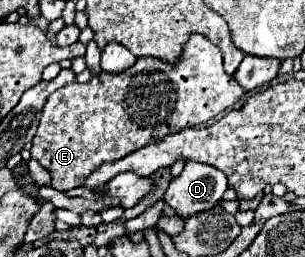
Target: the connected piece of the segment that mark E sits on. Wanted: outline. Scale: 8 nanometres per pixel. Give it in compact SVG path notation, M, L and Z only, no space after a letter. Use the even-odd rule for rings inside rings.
M192 35L188 39L188 45L184 47L184 57L180 57L176 65L144 57L138 59L136 65L128 69L128 73L114 75L102 71L84 85L70 83L54 91L44 105L30 153L32 159L40 161L40 165L52 175L52 187L58 191L68 191L84 185L86 177L94 173L102 163L118 161L154 141L162 141L166 135L176 133L180 129L208 123L218 113L232 107L238 97L242 97L242 89L234 83L232 77L226 75L222 67L220 49L216 49L216 45L212 45L206 37Z

